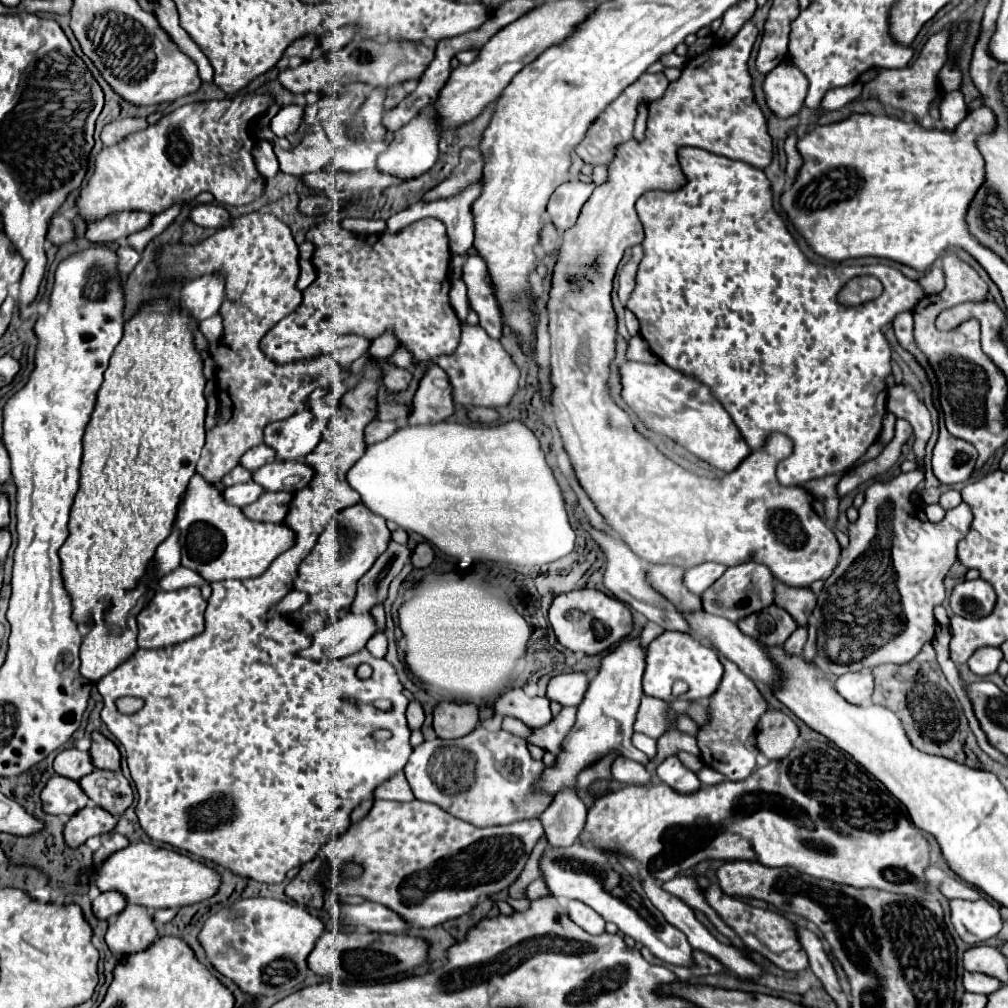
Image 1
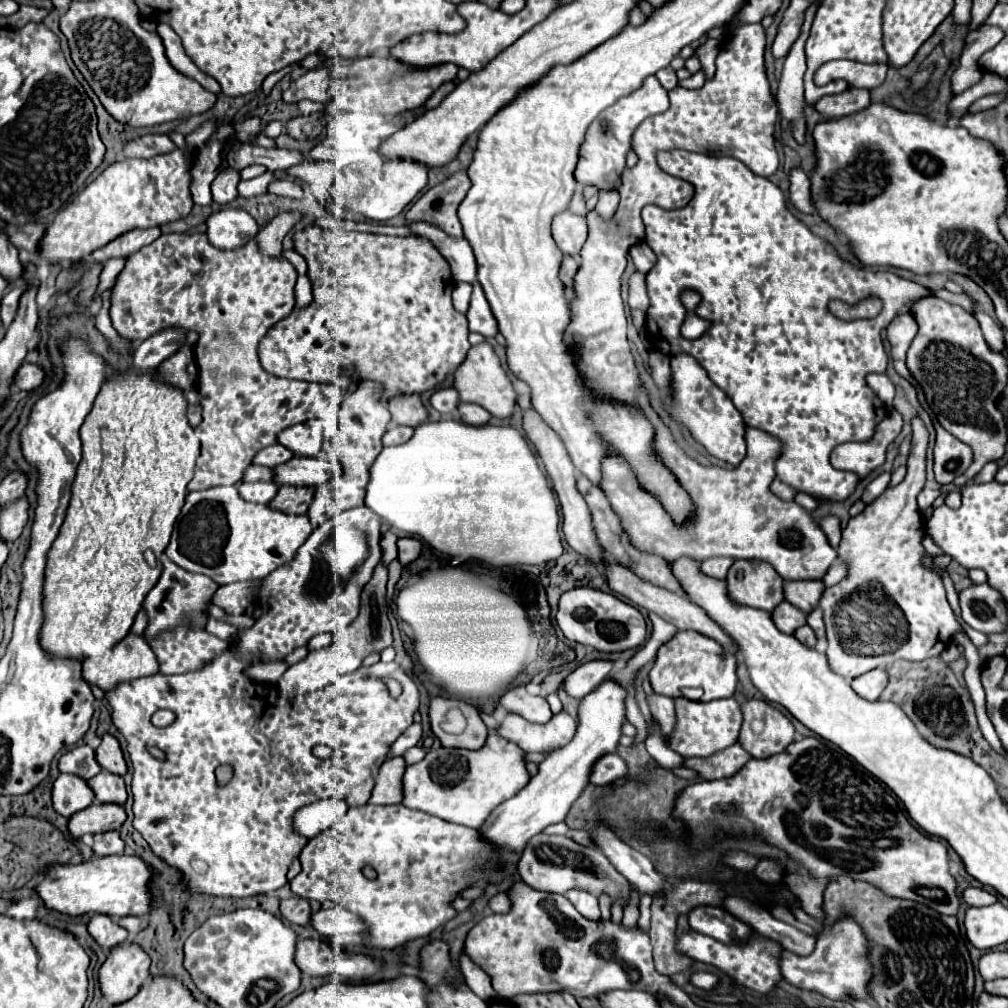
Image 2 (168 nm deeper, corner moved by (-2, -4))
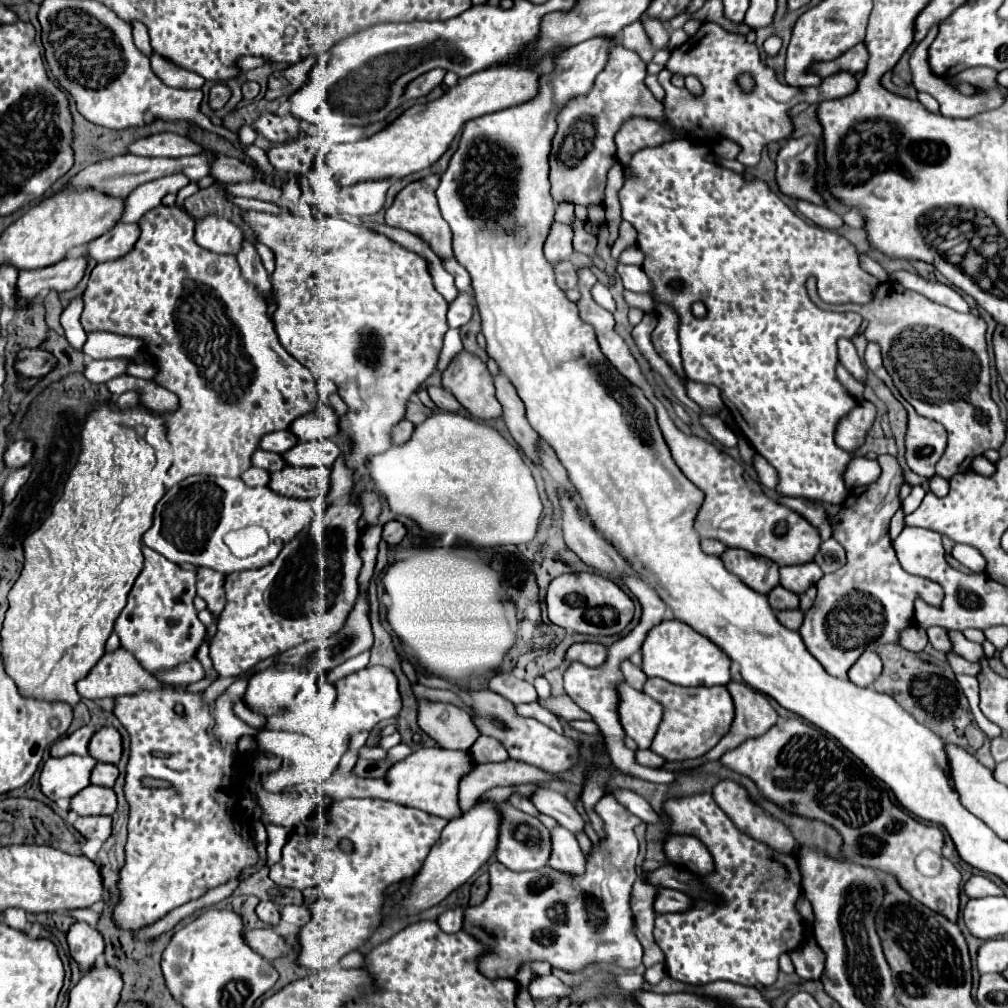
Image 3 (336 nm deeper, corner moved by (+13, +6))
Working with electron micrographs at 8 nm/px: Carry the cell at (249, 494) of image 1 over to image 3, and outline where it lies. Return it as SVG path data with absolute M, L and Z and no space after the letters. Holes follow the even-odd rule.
M250 467L248 471L244 471L244 473L242 473L242 481L244 481L246 485L250 485L250 487L268 485L270 475L272 475L272 473L268 473L268 471L260 469L260 467Z

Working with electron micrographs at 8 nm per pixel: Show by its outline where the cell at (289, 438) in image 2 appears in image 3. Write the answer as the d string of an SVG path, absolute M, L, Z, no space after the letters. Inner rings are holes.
M326 405L322 407L322 413L312 411L308 415L302 415L290 425L292 433L302 441L314 441L314 439L334 439L338 435L338 415L336 411Z

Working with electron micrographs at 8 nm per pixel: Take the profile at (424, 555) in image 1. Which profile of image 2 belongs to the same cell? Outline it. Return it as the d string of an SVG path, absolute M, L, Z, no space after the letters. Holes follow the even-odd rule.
M411 537L399 539L397 547L399 547L401 565L409 565L409 563L413 563L413 561L417 561L421 557L421 543L417 539L411 539Z

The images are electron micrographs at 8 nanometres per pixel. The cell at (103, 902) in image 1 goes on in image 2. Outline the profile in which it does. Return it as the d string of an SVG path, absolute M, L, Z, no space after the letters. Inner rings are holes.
M95 913L89 919L89 933L91 937L107 951L113 945L119 945L123 941L127 941L127 929L123 929L121 925L117 925L111 917L107 917L105 913Z

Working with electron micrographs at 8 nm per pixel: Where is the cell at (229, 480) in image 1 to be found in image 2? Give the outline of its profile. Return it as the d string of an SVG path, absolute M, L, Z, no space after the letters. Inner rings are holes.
M249 465L247 473L243 475L243 483L247 481L271 481L273 473L267 467L259 467L259 465Z

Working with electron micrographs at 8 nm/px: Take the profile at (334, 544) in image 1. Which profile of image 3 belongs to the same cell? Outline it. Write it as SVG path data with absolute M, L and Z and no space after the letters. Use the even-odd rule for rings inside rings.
M332 503L320 519L316 519L310 527L298 533L298 537L292 539L292 543L286 543L272 563L260 569L236 571L226 577L226 583L224 583L226 607L218 621L218 633L210 643L210 657L220 677L242 675L256 663L268 657L274 657L276 653L292 649L310 639L332 637L344 627L358 599L356 579L362 567L362 559L358 557L358 539L360 539L358 519L360 517L362 517L362 509L358 505Z

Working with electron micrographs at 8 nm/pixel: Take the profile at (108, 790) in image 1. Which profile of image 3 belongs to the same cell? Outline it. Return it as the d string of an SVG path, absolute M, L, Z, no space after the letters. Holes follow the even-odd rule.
M96 763L94 771L92 771L92 783L94 785L102 785L102 787L112 787L118 779L120 771L116 765L108 765L108 763Z

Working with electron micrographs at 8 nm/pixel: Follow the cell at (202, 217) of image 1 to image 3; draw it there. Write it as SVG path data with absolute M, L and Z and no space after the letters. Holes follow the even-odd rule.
M212 215L196 223L194 241L206 251L214 251L220 255L236 255L242 247L244 233L240 227L226 221L224 217Z

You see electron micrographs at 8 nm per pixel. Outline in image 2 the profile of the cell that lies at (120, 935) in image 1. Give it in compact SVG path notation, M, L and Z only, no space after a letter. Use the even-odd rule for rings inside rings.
M133 941L109 949L107 959L99 969L99 983L107 1005L131 999L149 979L149 965L151 959Z

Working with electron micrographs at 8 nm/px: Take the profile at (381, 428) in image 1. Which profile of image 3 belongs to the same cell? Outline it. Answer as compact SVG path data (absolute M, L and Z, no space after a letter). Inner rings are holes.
M404 419L400 425L394 427L394 437L392 437L392 441L394 441L396 445L402 445L402 443L406 443L406 441L412 437L412 431L414 431L414 425Z

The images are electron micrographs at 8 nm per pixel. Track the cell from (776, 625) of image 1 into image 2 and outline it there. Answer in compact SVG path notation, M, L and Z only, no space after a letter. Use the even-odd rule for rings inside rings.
M783 601L779 607L775 607L773 621L775 621L777 629L783 629L783 633L795 633L795 629L805 625L805 613L801 613L799 609L795 609L787 601Z

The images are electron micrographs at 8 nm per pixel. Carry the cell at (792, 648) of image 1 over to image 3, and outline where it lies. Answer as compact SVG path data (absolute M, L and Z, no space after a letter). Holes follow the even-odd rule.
M788 609L788 611L778 611L778 619L784 627L796 631L804 619L804 613L800 609Z

